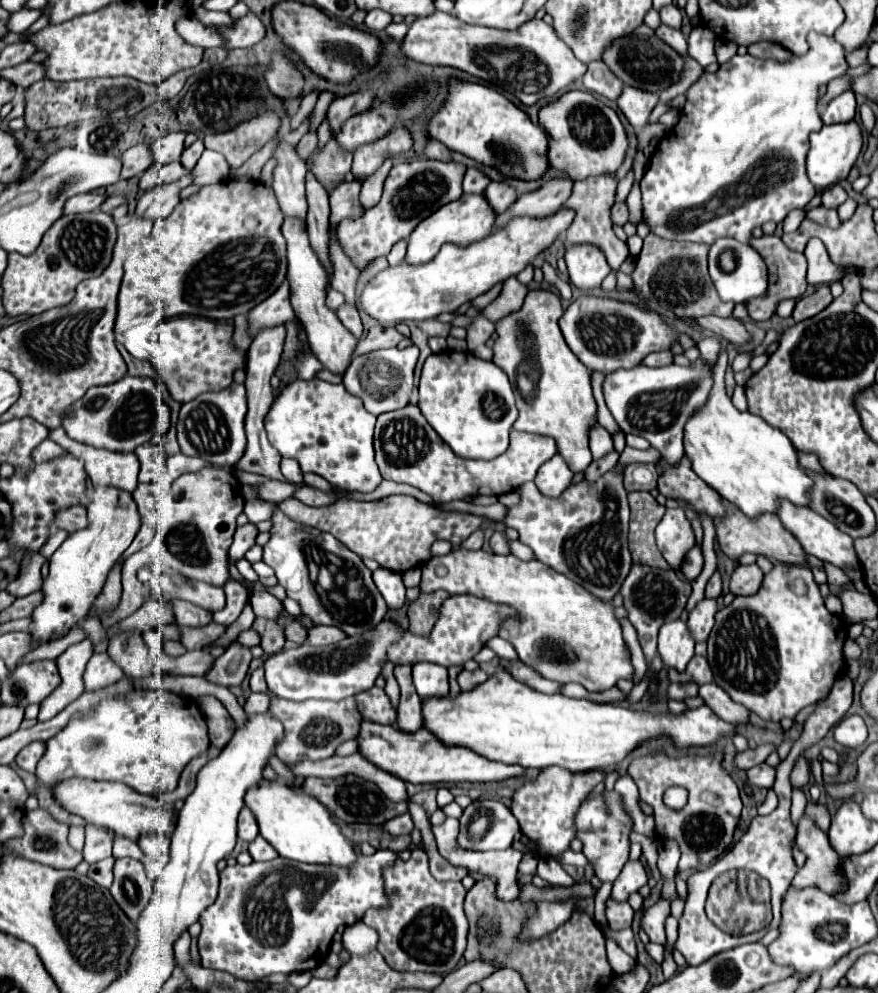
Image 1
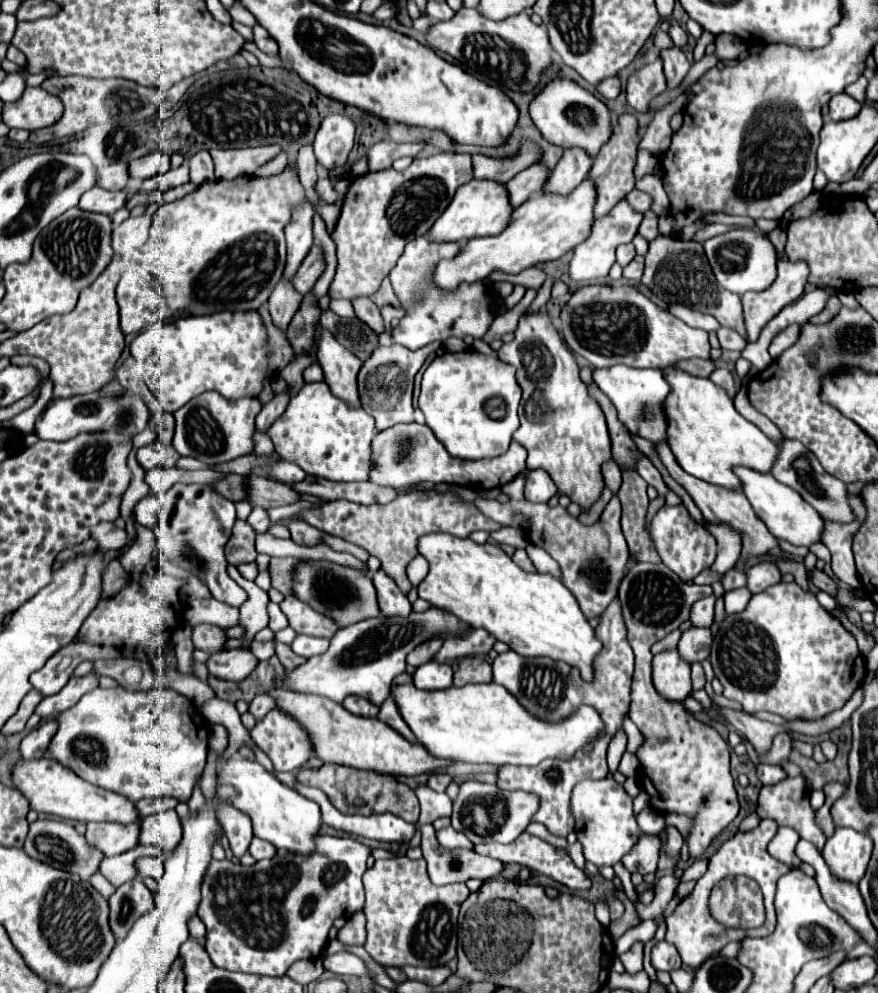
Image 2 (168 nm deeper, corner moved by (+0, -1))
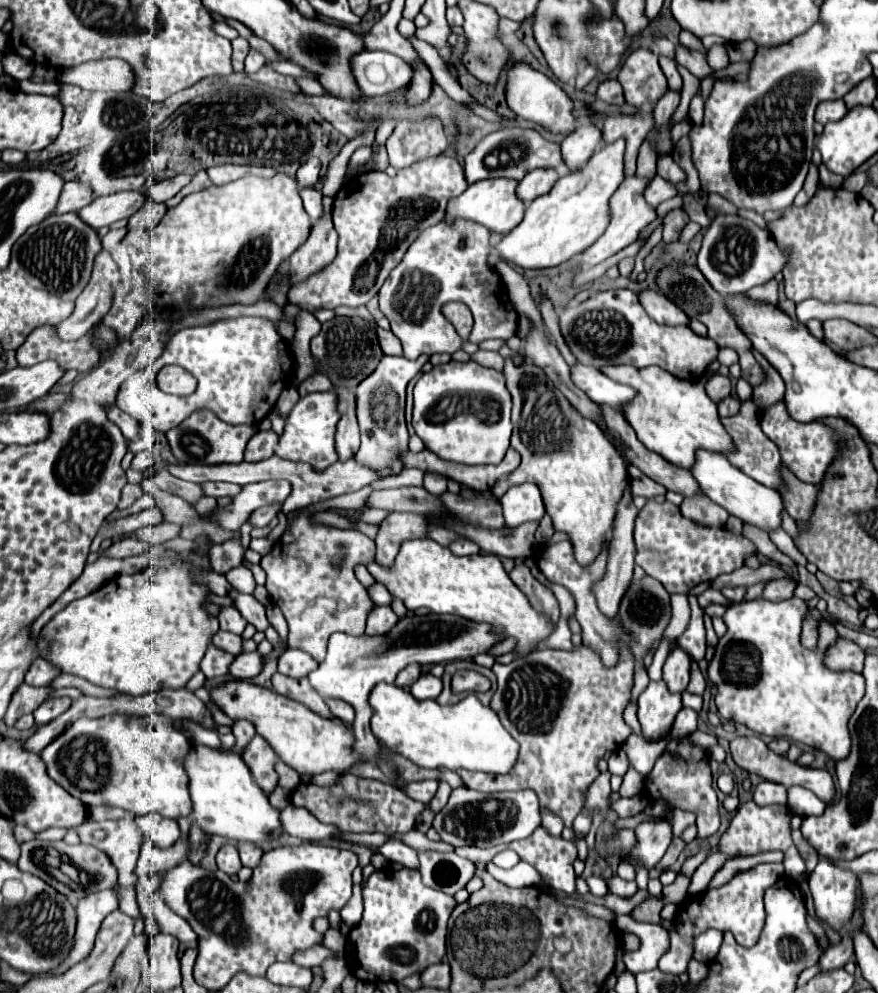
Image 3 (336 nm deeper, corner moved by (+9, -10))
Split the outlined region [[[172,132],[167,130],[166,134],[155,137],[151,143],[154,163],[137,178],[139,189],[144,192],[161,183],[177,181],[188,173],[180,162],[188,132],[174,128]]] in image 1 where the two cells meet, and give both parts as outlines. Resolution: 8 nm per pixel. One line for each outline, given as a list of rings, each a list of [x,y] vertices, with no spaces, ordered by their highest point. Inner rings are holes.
[[[167,130],[166,134],[152,141],[153,160],[156,165],[166,165],[178,161],[185,149],[186,130]]]
[[[180,160],[172,161],[166,165],[156,165],[154,162],[137,178],[137,184],[139,189],[145,192],[148,189],[153,189],[154,186],[161,185],[161,183],[177,181],[186,173],[188,170],[185,170]]]

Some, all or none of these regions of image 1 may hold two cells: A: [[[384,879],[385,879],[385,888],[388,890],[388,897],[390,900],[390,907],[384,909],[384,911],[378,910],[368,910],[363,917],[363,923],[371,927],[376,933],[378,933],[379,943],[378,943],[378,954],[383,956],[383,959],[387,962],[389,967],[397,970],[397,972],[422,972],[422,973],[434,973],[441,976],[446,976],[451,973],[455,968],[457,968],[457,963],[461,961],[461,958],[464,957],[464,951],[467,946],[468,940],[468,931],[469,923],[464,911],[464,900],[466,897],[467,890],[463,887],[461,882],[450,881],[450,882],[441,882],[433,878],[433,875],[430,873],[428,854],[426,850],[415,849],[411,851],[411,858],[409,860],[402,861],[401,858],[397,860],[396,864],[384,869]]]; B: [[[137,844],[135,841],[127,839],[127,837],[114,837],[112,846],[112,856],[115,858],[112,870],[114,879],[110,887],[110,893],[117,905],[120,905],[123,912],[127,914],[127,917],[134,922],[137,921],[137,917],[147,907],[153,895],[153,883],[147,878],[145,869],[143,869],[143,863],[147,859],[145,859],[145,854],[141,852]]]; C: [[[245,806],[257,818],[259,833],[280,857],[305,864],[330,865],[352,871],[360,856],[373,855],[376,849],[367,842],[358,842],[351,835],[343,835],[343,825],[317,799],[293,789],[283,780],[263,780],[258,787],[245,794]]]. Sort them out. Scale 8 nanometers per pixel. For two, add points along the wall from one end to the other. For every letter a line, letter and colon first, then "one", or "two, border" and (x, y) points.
A: one
B: two, border (115, 858), (132, 856), (142, 863)
C: one

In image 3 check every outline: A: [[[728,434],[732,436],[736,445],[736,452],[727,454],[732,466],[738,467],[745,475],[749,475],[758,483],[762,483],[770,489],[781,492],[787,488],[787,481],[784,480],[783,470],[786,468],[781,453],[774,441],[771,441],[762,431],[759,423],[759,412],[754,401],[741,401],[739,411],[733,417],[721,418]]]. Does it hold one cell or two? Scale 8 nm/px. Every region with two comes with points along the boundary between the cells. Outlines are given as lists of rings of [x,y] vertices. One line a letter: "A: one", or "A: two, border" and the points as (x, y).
A: one

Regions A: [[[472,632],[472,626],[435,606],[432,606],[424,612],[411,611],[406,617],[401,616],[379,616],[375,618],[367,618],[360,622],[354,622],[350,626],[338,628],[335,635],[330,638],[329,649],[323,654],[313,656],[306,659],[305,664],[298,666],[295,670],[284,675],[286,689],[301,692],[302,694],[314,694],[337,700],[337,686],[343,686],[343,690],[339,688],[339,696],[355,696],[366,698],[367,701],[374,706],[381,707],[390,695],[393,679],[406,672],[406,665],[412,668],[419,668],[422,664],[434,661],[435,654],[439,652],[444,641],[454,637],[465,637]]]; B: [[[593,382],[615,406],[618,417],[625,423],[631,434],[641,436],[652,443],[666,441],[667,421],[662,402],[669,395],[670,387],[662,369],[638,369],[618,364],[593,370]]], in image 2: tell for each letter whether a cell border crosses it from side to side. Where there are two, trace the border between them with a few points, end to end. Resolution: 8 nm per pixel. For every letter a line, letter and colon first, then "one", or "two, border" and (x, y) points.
A: two, border (443, 641), (440, 638), (434, 638), (417, 645), (406, 656), (406, 664)
B: one

